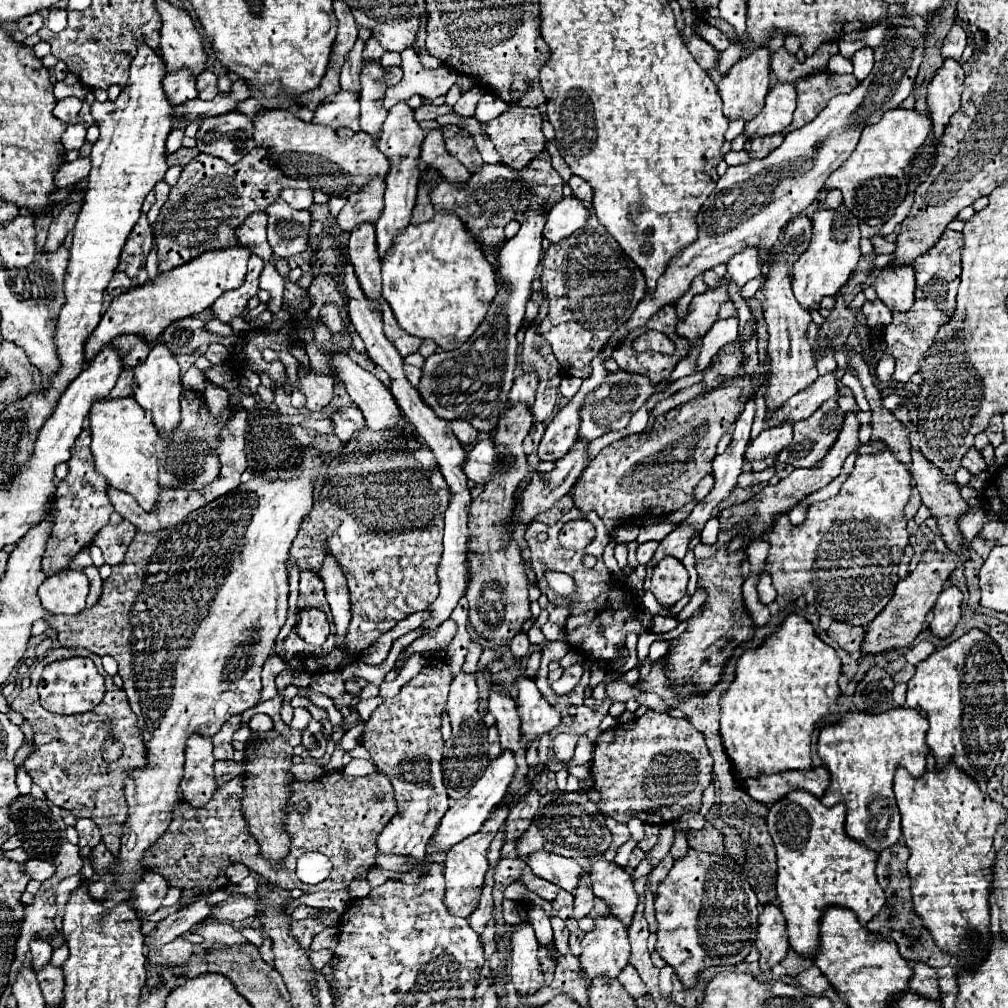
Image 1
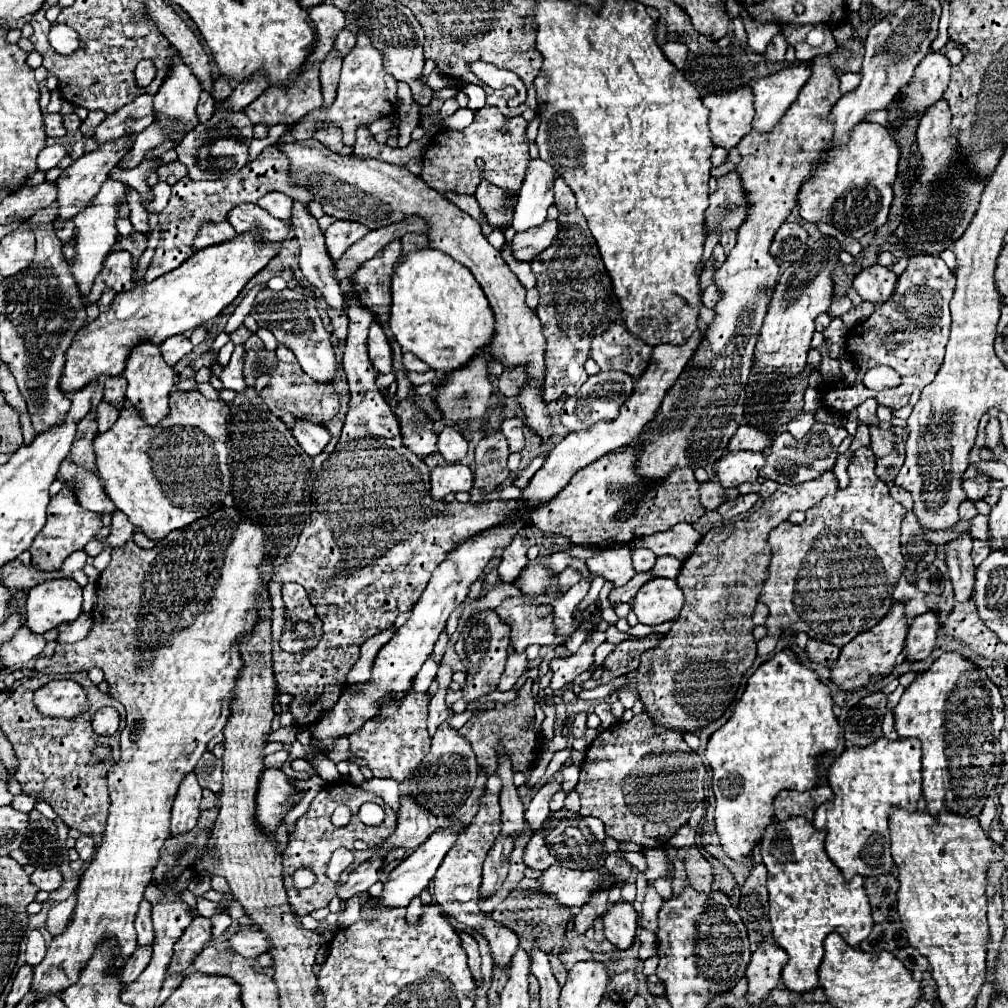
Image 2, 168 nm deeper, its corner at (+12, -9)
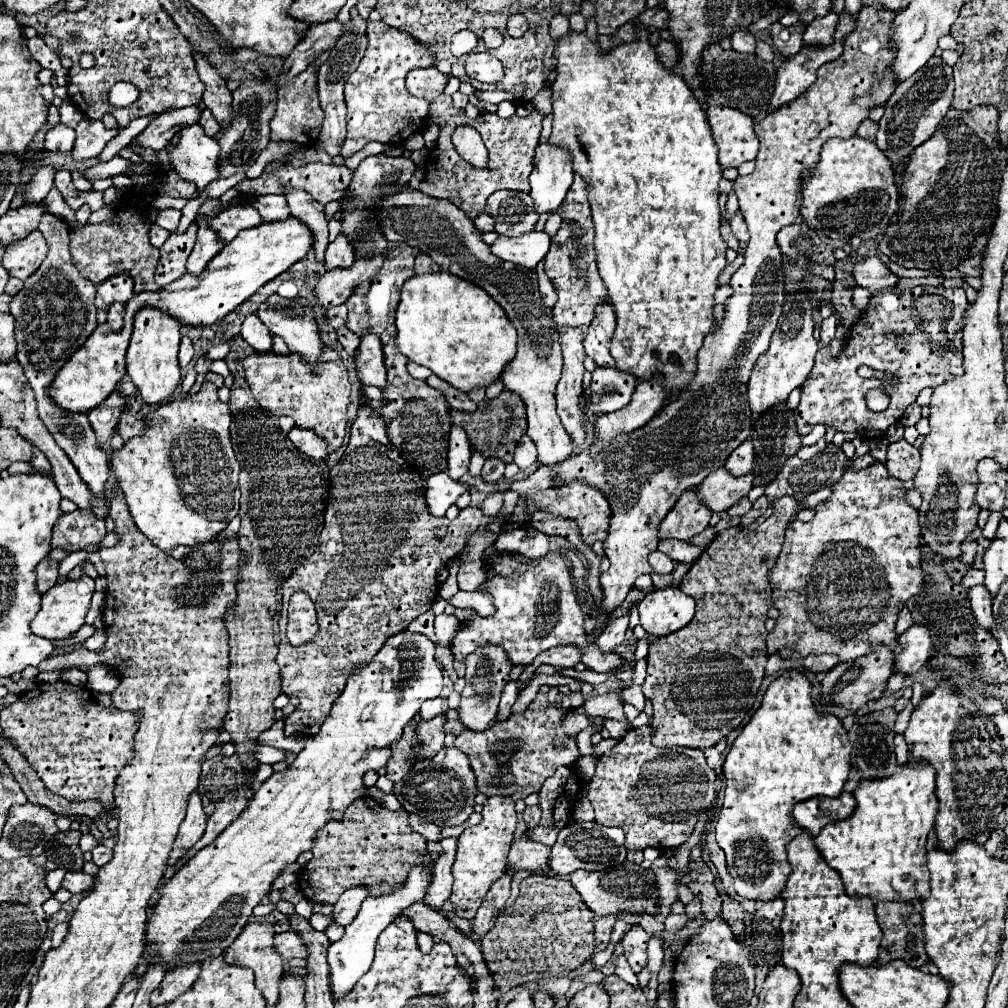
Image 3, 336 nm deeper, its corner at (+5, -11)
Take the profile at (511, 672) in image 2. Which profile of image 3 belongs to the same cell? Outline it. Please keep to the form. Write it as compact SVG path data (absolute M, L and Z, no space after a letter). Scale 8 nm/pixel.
M512 680L512 682L506 684L506 688L504 688L504 692L502 692L502 698L500 698L500 710L498 710L496 720L504 720L504 718L510 716L510 708L512 708L512 704L516 702L518 692L520 692L520 690L518 690L518 680Z

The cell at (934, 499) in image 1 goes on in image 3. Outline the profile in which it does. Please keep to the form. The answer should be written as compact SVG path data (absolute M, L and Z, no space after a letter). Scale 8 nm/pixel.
M984 584L972 586L968 590L968 598L970 598L972 614L978 620L978 624L990 630L992 628L992 596L988 594L986 586Z

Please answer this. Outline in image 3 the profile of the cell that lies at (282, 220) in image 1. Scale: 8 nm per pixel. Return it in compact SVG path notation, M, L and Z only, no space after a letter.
M250 204L230 206L230 208L222 210L218 216L212 218L212 228L226 242L236 238L236 234L240 230L246 230L246 228L252 228L252 226L258 226L258 224L262 224L262 218L260 218L258 210Z

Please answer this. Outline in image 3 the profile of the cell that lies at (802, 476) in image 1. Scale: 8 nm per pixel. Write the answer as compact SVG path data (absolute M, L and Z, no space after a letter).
M792 496L778 498L774 502L772 516L766 518L754 532L744 532L744 528L722 530L702 552L702 556L690 566L690 572L680 584L680 590L696 600L696 614L692 624L686 624L680 632L672 632L670 636L656 638L648 650L648 676L642 684L642 692L654 706L652 742L656 746L714 746L720 738L738 728L754 706L768 660L768 632L764 628L764 622L768 620L766 612L772 606L768 574L782 550L784 530L796 518L800 508L802 504Z

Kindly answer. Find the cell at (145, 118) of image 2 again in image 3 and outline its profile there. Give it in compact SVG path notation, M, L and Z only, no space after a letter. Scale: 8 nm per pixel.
M88 116L82 118L82 122L76 126L76 144L72 148L72 156L76 160L82 158L94 158L100 156L104 146L118 134L118 128L104 128L100 120L92 120Z

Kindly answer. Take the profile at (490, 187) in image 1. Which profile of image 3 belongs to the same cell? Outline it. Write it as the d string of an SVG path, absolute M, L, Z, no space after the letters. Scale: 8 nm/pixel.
M388 248L384 252L378 252L376 256L370 256L368 260L366 258L354 260L354 264L350 268L328 270L314 288L318 302L324 308L344 304L356 286L360 286L364 280L368 280L380 272L386 254L388 254Z

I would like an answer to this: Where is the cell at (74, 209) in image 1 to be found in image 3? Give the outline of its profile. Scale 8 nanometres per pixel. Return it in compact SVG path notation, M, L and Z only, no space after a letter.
M196 104L194 106L188 106L188 108L180 108L180 110L162 112L126 148L134 150L138 146L138 148L162 150L168 144L168 140L180 128L184 128L184 124L192 124L192 120L198 120L198 118L200 118L200 106L196 106Z

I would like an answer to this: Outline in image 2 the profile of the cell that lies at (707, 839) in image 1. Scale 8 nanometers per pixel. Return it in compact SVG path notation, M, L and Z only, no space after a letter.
M697 846L679 848L677 858L685 864L685 870L687 870L687 876L689 876L689 884L697 892L709 894L713 890L713 874L711 874L711 864L703 858L701 850Z

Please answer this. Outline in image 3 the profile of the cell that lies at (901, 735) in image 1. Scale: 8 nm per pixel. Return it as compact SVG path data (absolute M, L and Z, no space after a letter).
M910 760L898 764L896 772L886 778L864 778L856 792L854 812L838 822L830 822L816 836L816 848L824 860L840 872L846 892L850 896L872 896L874 900L920 900L928 896L928 868L926 868L926 838L934 826L938 812L938 798L934 792L934 770L924 760Z

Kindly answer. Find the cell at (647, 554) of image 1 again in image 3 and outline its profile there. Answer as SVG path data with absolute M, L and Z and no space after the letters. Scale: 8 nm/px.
M654 550L654 552L648 556L648 564L652 566L652 570L654 570L656 574L670 574L672 568L674 568L674 562L672 562L666 554L662 554L662 552L658 552L658 550Z

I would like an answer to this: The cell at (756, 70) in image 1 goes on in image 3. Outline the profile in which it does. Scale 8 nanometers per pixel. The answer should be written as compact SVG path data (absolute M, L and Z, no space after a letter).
M710 106L708 122L712 126L714 142L718 144L722 168L738 168L742 162L756 158L758 138L754 132L756 120L752 116L728 106Z

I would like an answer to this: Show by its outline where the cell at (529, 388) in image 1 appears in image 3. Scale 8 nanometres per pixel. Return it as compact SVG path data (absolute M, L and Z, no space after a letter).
M524 434L520 438L520 442L516 444L516 450L514 450L514 462L518 464L520 470L526 470L530 464L536 462L536 446L532 444L532 440Z

